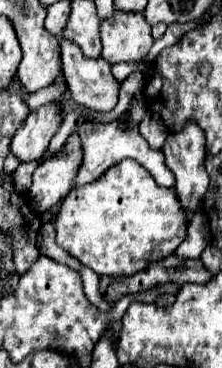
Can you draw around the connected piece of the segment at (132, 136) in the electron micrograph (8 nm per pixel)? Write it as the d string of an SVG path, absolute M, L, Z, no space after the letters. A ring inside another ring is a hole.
M128 111L122 113L112 123L100 123L90 117L78 117L76 125L78 125L78 133L82 135L82 167L78 169L78 175L74 179L72 189L86 185L86 183L92 183L102 173L106 173L110 167L118 165L122 159L134 159L136 163L140 163L154 177L154 181L160 187L166 187L166 189L174 187L174 175L170 169L166 169L162 151L154 151L148 147L144 137L138 133L138 127L128 123ZM120 127L126 127L126 129L120 129Z

